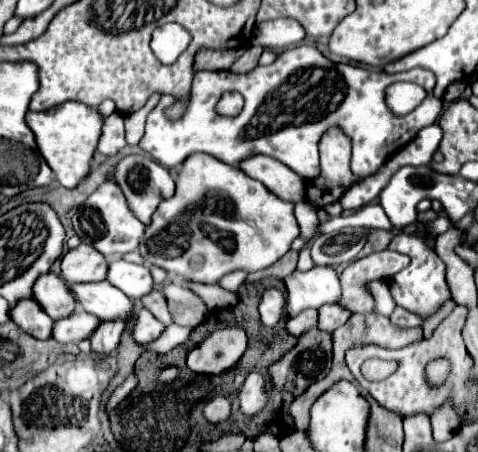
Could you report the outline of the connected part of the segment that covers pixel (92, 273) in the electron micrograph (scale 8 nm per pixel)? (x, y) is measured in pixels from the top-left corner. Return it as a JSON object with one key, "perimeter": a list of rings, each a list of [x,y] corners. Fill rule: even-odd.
{"perimeter":[[[87,244],[69,250],[61,262],[61,274],[69,284],[101,282],[107,276],[107,268],[109,268],[107,258]]]}

